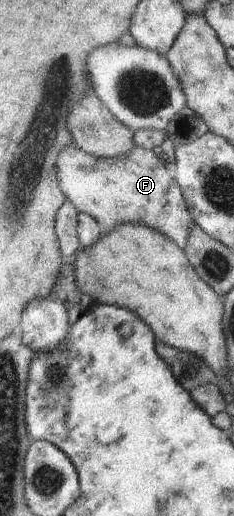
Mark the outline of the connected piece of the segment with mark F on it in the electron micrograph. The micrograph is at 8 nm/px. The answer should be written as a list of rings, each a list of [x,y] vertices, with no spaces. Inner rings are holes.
[[[77,144],[68,145],[60,153],[60,187],[80,213],[92,215],[104,229],[112,231],[124,223],[142,223],[164,233],[168,239],[186,251],[194,217],[187,200],[176,182],[173,170],[164,163],[159,151],[142,147],[114,159],[88,155]]]

